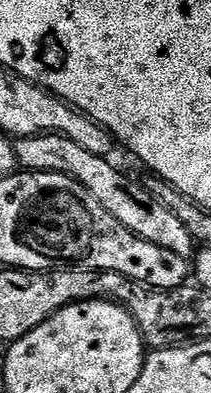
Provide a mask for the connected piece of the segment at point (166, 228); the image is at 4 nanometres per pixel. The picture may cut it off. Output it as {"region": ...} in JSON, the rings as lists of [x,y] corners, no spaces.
{"region":[[[40,133],[34,137],[23,137],[16,142],[16,146],[17,163],[22,170],[65,173],[83,187],[87,187],[87,191],[91,191],[91,195],[95,195],[95,199],[99,199],[99,203],[103,203],[103,207],[107,207],[107,211],[111,211],[111,215],[115,215],[115,219],[119,219],[119,223],[123,223],[127,231],[139,235],[144,241],[175,251],[175,255],[180,257],[189,259],[194,256],[193,236],[191,231],[187,231],[187,227],[183,227],[179,215],[175,215],[171,207],[163,207],[163,203],[159,203],[159,199],[155,199],[151,191],[147,191],[144,180],[125,178],[112,165],[109,157],[91,155],[91,151],[86,151],[84,147],[79,147],[79,143],[59,133]]]}

